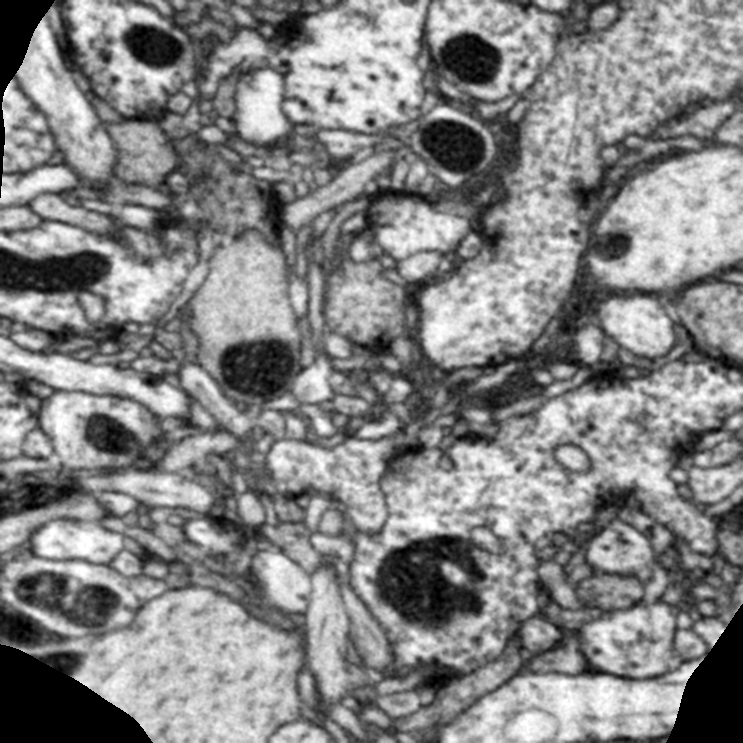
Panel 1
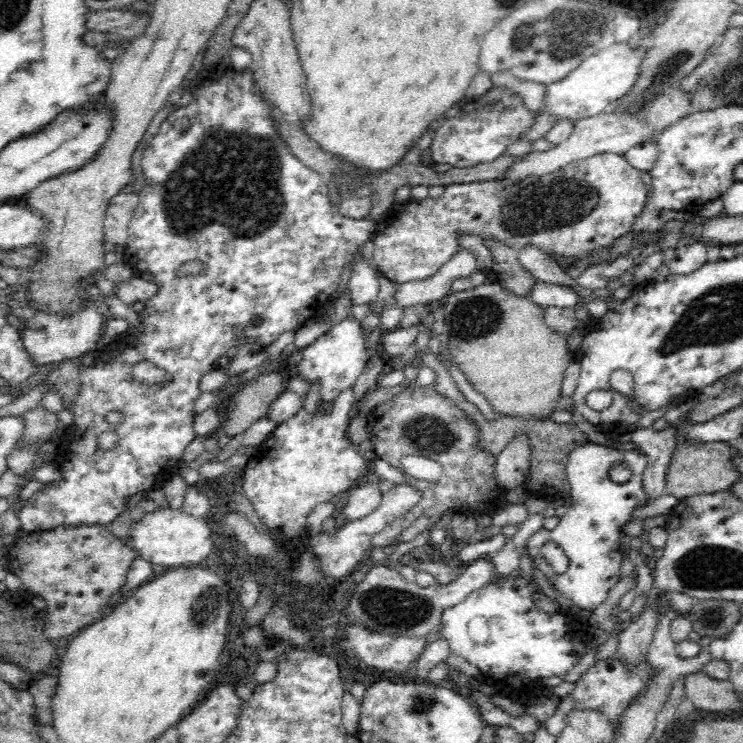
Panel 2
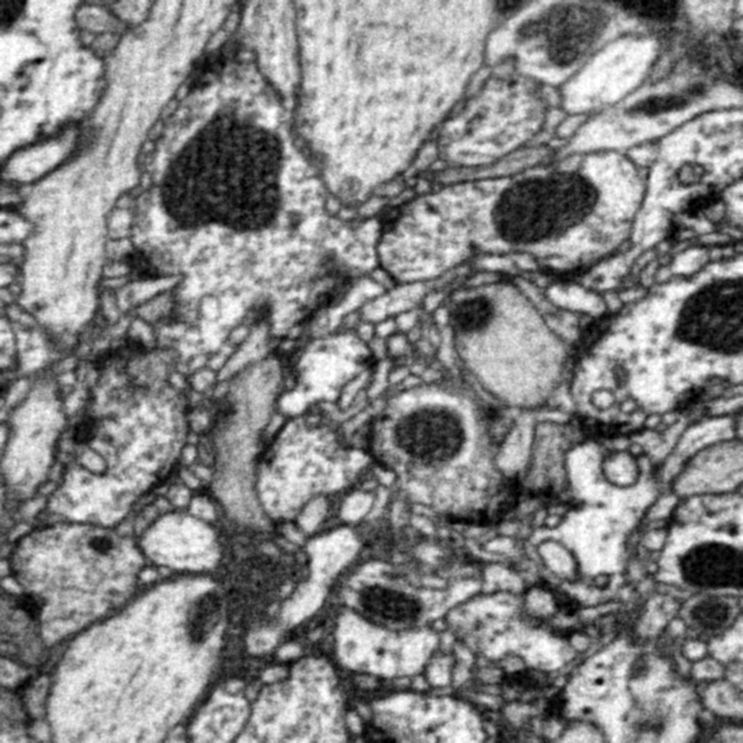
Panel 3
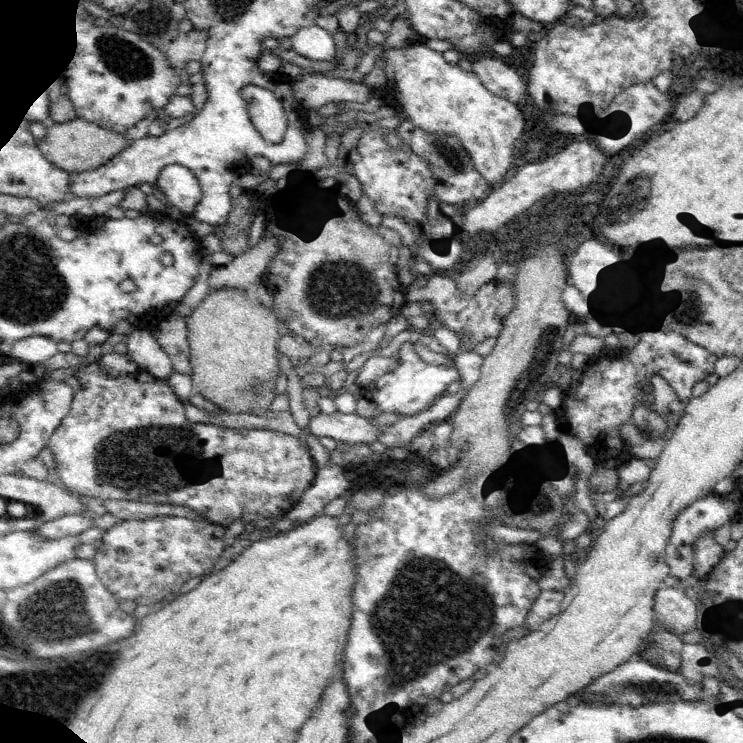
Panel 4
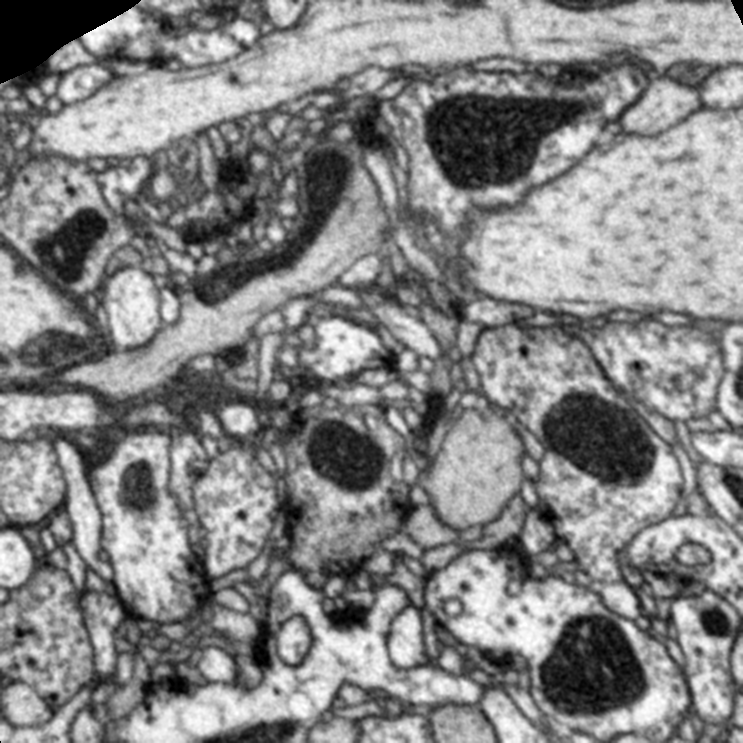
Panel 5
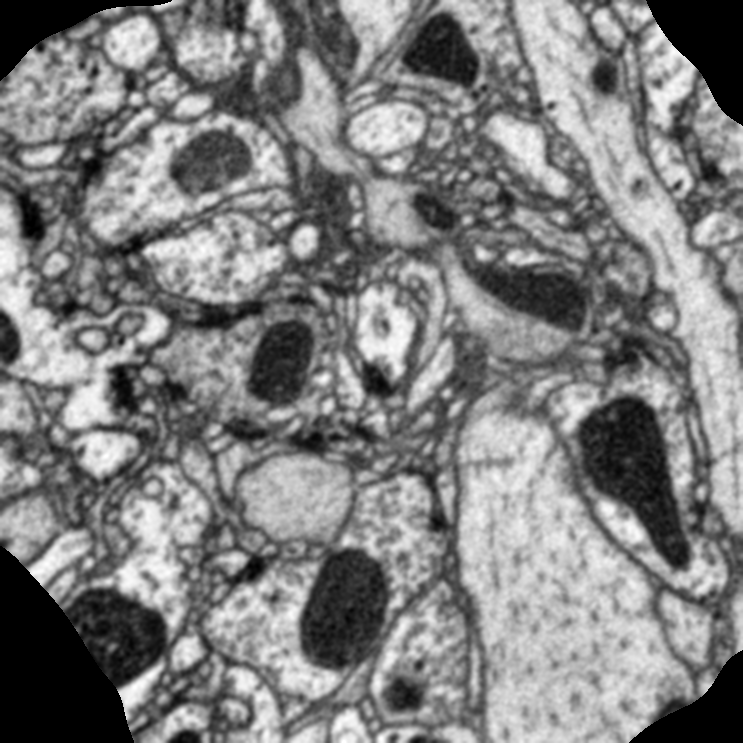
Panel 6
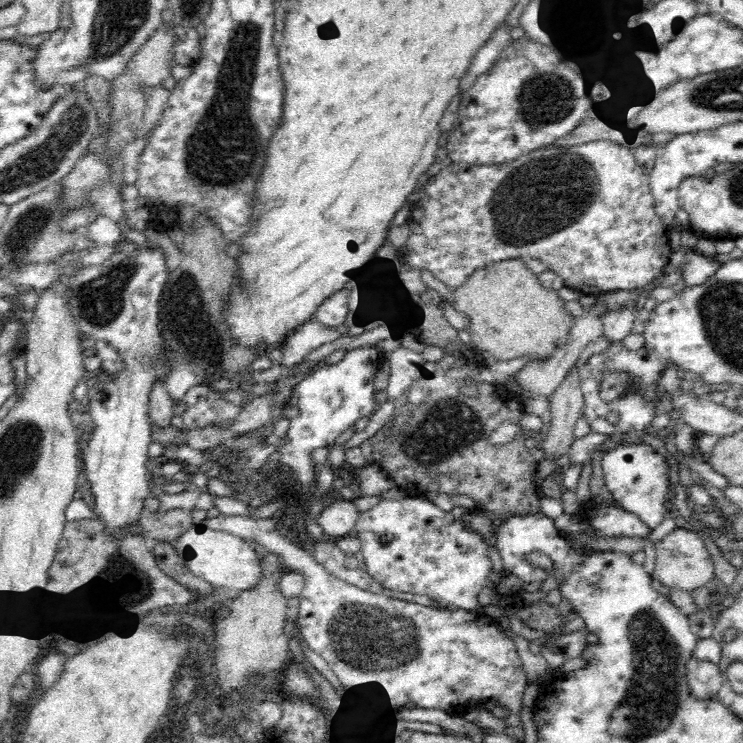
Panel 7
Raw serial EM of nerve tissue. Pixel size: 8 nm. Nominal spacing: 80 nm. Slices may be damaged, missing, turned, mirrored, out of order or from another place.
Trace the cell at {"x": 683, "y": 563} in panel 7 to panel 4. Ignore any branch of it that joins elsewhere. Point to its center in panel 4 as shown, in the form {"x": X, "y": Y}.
{"x": 191, "y": 45}

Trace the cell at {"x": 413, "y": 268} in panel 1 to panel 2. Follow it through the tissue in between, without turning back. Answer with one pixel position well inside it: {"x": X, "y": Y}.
{"x": 366, "y": 498}

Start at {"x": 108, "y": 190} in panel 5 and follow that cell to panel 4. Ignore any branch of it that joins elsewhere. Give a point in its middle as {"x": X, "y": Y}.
{"x": 612, "y": 385}

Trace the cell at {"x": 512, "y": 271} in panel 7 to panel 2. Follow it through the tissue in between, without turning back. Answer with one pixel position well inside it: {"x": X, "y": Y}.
{"x": 501, "y": 342}

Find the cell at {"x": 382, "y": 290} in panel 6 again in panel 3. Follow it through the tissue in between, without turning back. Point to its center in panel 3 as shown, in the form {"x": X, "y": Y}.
{"x": 329, "y": 363}

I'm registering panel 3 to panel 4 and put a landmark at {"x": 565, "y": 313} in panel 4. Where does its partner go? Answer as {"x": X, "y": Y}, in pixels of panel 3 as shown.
{"x": 216, "y": 500}

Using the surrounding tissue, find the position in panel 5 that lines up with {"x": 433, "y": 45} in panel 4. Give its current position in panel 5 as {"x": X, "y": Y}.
{"x": 121, "y": 589}

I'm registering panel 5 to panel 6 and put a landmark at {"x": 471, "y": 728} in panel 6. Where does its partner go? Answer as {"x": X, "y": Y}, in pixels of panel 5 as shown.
{"x": 739, "y": 332}

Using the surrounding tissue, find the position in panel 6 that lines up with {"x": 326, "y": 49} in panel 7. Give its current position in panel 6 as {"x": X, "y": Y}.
{"x": 607, "y": 597}

